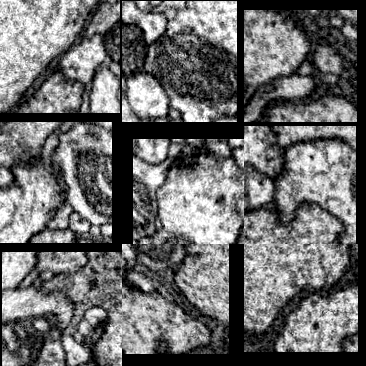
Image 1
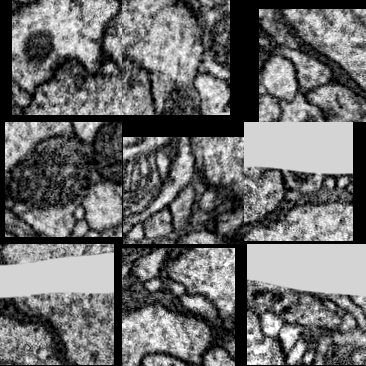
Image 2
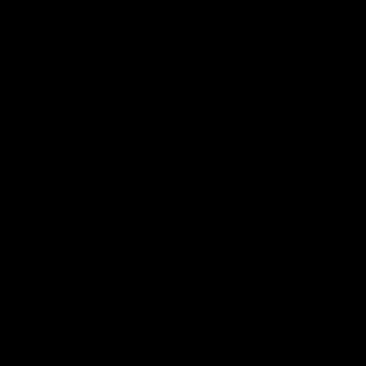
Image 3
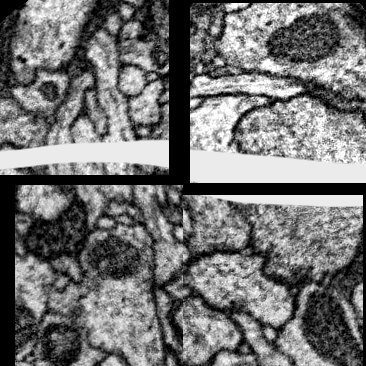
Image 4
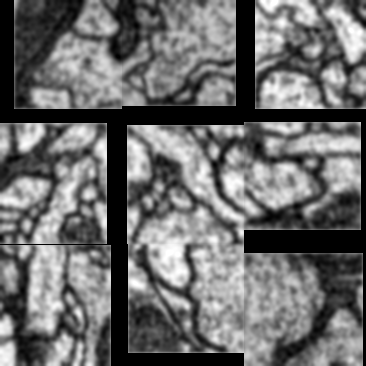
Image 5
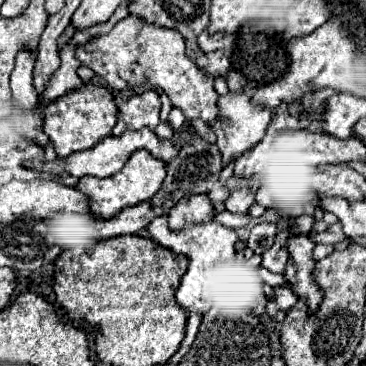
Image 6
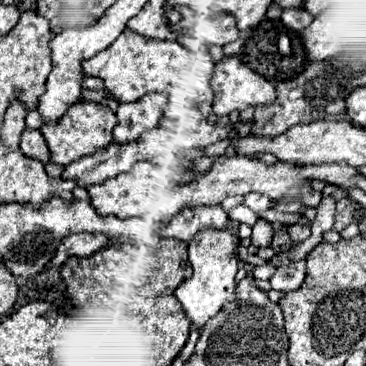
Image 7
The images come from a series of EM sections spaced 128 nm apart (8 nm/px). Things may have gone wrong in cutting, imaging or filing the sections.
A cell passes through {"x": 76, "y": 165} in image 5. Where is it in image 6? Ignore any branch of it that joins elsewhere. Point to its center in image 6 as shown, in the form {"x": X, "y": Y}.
{"x": 298, "y": 272}

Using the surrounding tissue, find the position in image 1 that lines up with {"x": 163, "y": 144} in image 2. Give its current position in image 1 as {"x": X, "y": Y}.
{"x": 74, "y": 138}

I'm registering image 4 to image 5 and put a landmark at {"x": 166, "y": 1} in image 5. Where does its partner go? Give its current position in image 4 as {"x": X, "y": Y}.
{"x": 69, "y": 284}

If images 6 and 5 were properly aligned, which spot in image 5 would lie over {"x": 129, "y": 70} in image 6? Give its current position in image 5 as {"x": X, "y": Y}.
{"x": 224, "y": 50}

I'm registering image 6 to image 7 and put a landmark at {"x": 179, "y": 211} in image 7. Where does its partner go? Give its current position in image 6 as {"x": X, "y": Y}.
{"x": 177, "y": 219}

